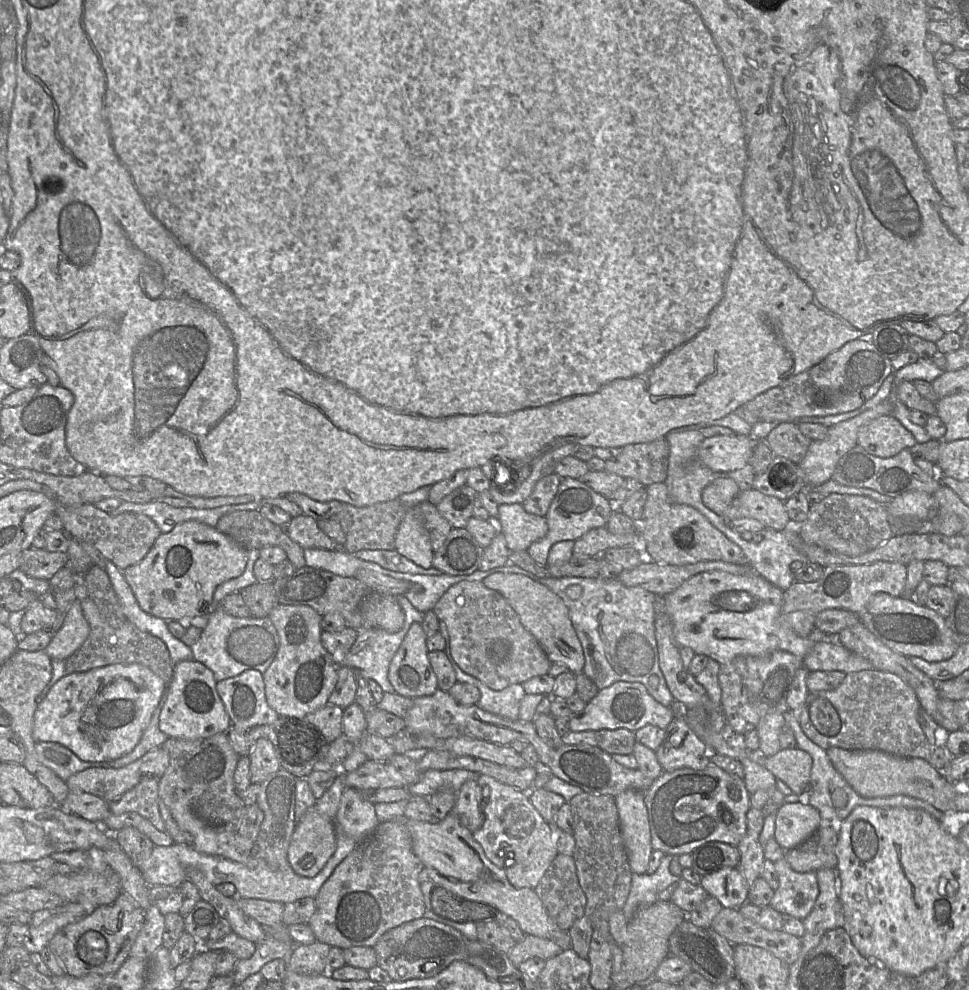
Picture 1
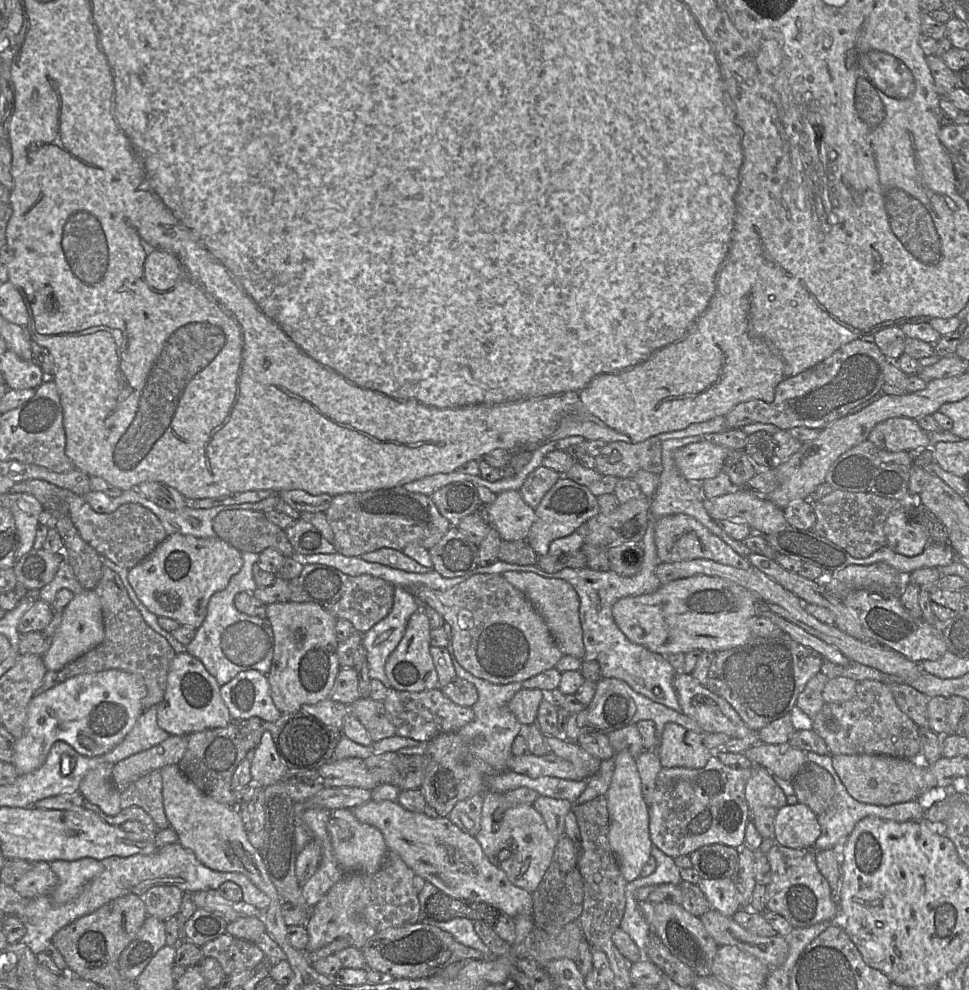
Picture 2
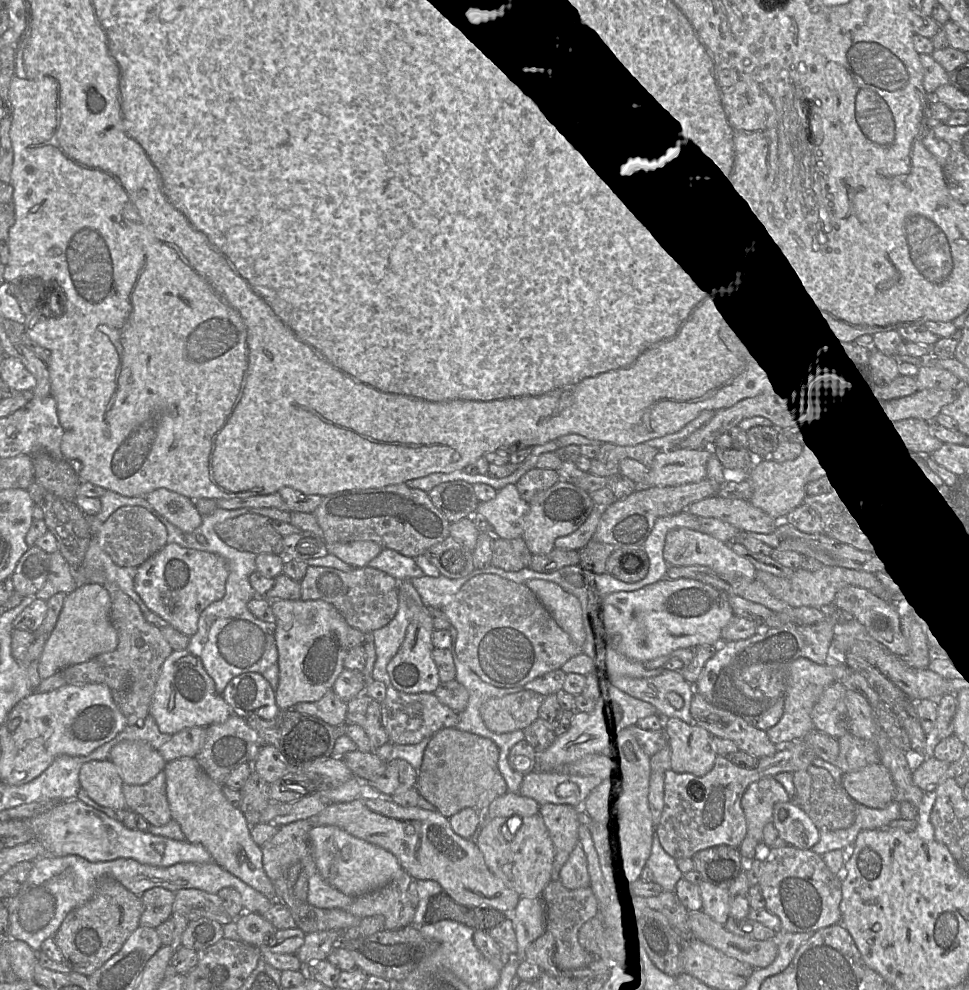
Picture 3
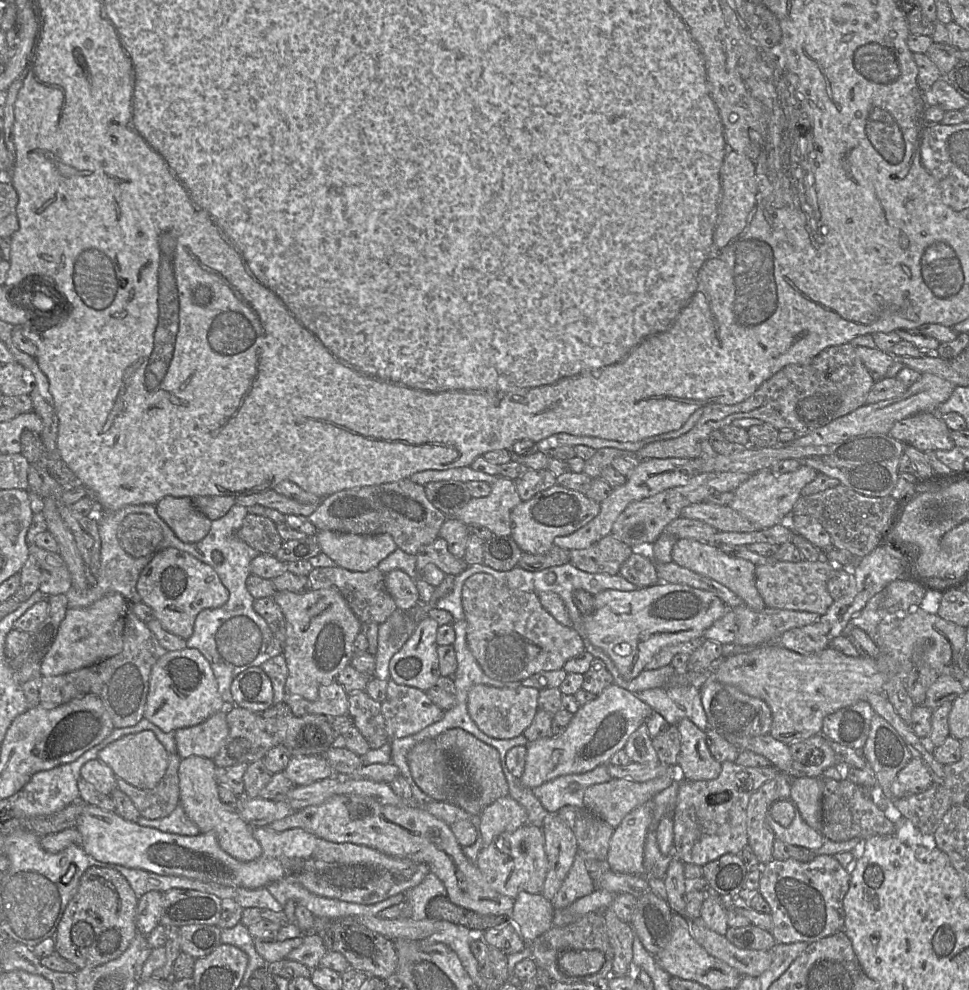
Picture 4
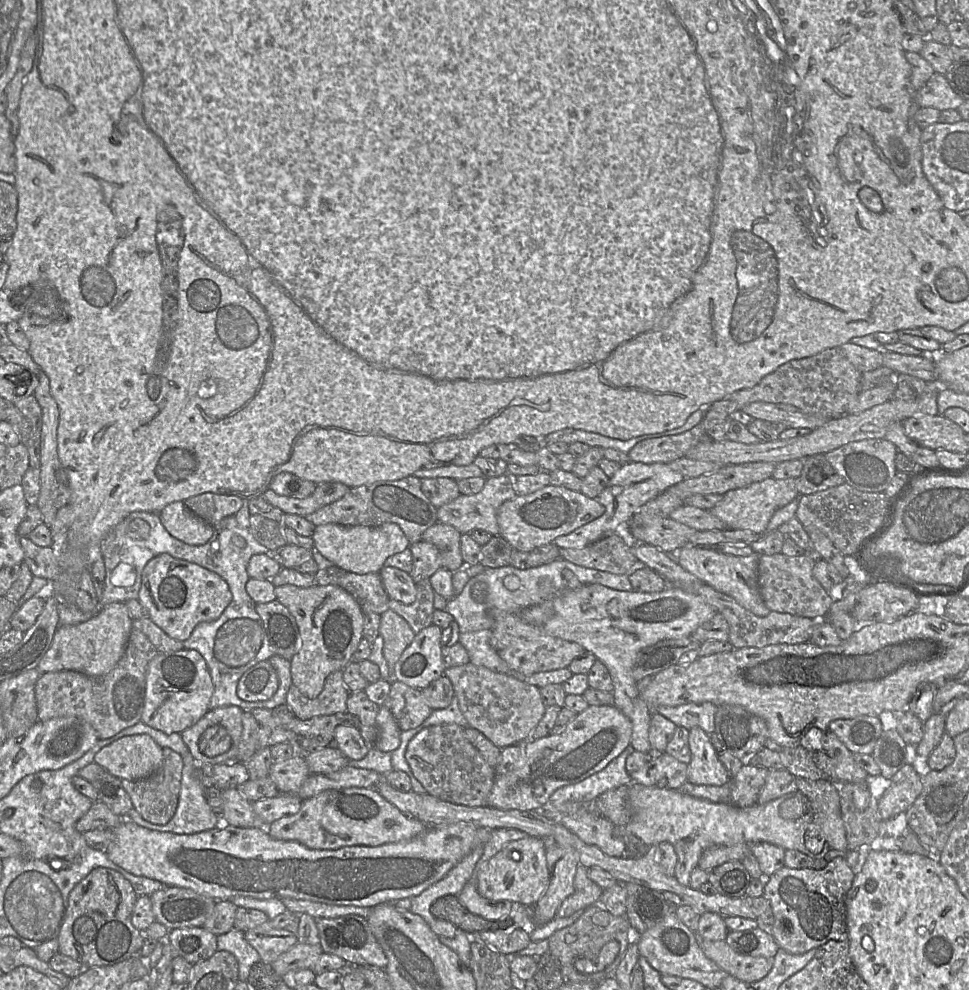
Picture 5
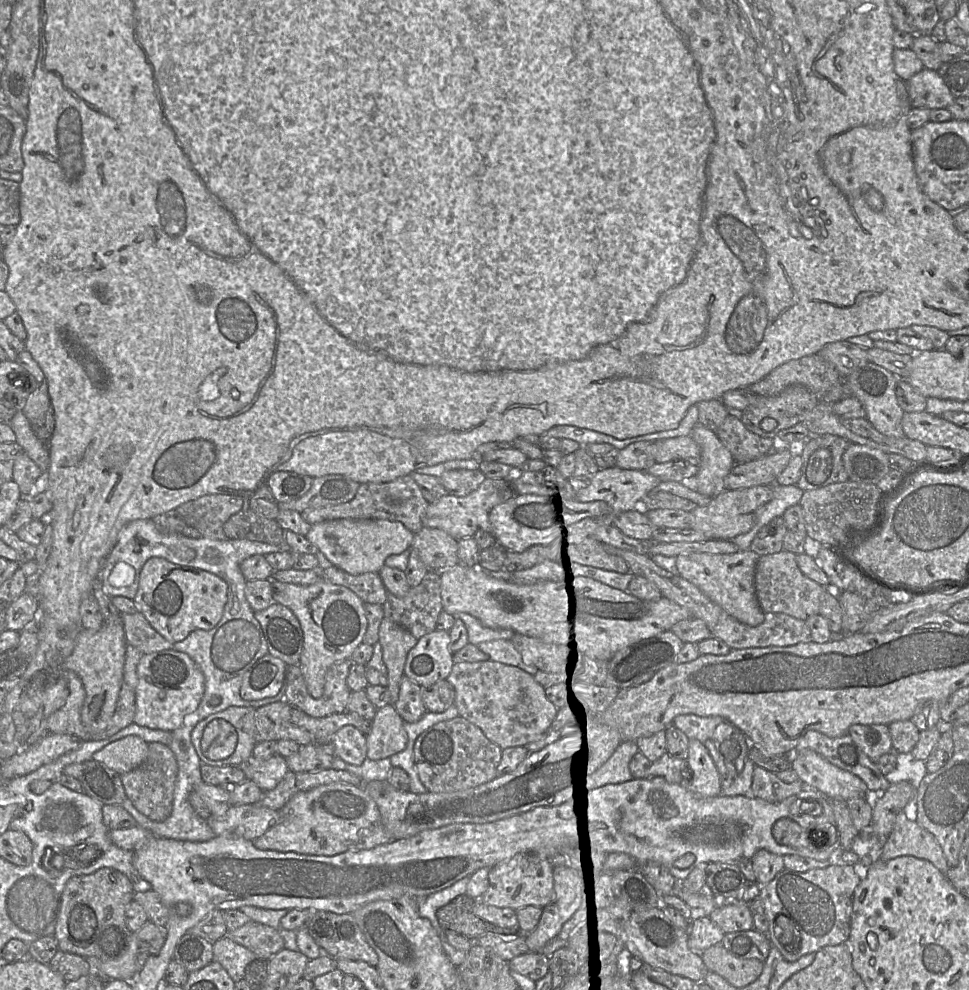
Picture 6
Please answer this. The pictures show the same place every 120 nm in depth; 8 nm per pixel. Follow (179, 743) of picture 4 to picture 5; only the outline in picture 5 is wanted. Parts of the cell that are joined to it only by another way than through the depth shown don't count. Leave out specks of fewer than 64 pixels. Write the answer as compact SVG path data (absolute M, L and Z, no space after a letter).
M224 706L209 710L194 725L181 732L191 756L199 764L221 764L234 760L242 736L243 710L237 706Z

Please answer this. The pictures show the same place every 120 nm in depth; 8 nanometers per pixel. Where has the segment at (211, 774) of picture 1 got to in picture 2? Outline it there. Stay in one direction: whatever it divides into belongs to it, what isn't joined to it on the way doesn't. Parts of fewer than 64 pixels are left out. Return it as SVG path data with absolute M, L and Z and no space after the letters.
M231 721L225 727L206 729L187 735L188 743L178 766L184 776L194 783L204 794L215 801L234 806L232 776L240 762L249 757L245 742L239 732L238 723Z

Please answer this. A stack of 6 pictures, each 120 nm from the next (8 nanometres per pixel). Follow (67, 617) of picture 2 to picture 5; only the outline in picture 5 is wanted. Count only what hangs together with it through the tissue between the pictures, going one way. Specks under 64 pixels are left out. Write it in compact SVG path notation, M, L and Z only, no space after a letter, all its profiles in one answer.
M116 602L99 608L88 621L60 625L52 644L38 665L40 673L76 671L89 677L102 677L113 670L123 657L134 619L126 603Z

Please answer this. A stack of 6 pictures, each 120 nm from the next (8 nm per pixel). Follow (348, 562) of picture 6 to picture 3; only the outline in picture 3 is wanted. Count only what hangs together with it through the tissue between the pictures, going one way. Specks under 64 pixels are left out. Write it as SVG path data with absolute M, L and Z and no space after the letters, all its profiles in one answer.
M373 541L326 544L329 554L333 554L353 568L366 567L383 549Z

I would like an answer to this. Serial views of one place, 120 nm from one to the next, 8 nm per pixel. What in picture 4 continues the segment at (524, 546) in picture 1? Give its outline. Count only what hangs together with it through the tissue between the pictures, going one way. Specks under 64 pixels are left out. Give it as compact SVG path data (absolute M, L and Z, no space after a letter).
M499 476L486 497L471 498L455 514L465 525L479 525L496 536L511 535L511 511L522 501L515 480Z

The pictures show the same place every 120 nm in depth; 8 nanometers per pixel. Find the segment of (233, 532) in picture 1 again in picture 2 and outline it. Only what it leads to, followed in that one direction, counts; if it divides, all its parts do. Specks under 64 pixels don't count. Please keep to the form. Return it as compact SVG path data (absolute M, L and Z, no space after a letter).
M222 511L213 520L213 530L218 538L241 553L260 554L267 548L275 548L285 557L296 557L285 531L273 524L263 512Z

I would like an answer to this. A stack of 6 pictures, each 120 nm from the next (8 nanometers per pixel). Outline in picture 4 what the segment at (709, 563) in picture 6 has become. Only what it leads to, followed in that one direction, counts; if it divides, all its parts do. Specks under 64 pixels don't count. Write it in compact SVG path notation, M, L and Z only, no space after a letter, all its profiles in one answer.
M689 538L676 539L672 547L672 559L679 566L711 578L729 588L738 595L750 609L763 610L766 605L758 593L755 585L756 566L745 559L732 557L722 552L709 542L702 542Z

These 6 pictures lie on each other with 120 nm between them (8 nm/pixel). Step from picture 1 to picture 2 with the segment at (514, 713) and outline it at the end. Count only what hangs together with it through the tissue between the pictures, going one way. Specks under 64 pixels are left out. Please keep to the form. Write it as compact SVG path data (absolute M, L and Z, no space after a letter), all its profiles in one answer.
M448 641L447 651L450 656L456 676L471 683L477 693L478 699L471 707L474 717L473 720L462 727L457 733L469 741L468 748L473 757L484 761L494 772L500 773L507 771L508 760L511 756L511 744L520 735L522 726L508 708L508 702L520 691L521 684L511 683L507 685L493 685L485 680L479 679L464 670L456 661L451 641Z

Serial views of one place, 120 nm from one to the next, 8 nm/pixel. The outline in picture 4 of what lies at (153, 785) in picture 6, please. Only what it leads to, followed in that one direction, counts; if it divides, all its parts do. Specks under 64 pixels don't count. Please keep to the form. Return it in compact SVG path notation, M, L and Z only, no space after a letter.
M169 754L169 765L165 775L153 789L139 789L122 779L117 780L117 787L133 801L142 817L150 820L165 818L180 803L180 762L179 755Z

